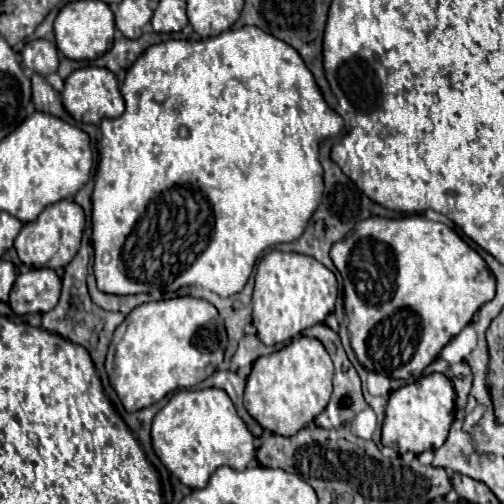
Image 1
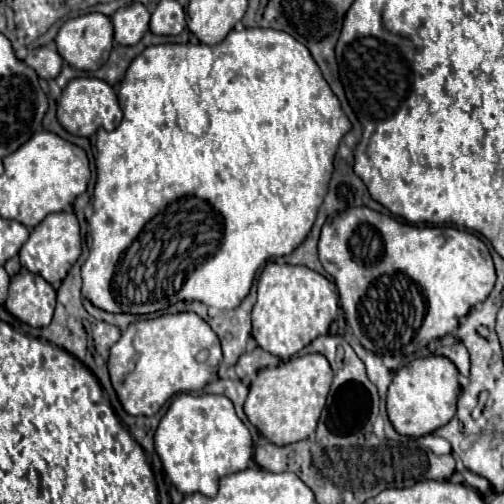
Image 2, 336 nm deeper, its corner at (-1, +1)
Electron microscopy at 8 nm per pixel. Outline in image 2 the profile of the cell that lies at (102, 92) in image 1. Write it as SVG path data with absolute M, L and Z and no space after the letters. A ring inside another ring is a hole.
M79 77L79 79L71 79L67 83L67 87L63 89L63 95L59 99L57 105L57 119L59 123L73 135L83 135L89 137L93 135L99 127L105 127L107 131L113 131L119 123L121 123L121 107L117 101L114 88L97 79L97 77Z

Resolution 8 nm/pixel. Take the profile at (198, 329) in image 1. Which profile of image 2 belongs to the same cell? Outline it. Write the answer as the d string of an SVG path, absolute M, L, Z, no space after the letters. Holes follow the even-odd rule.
M193 311L135 321L111 347L109 375L129 415L155 415L175 393L199 391L217 377L221 343L217 333Z

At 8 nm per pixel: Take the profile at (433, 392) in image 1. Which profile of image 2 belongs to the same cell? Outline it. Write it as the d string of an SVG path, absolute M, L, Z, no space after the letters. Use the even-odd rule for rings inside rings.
M423 357L407 363L395 373L387 393L389 421L399 435L423 437L443 427L455 415L459 395L459 371L447 357Z

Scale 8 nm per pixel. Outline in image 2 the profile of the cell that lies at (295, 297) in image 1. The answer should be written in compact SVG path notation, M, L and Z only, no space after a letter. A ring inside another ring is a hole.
M267 263L261 271L261 277L257 281L257 303L253 307L253 337L257 345L281 359L287 359L295 353L299 353L305 345L309 345L315 337L325 335L329 331L331 321L337 317L339 309L339 295L333 281L325 279L317 271L301 265L279 265L279 263Z

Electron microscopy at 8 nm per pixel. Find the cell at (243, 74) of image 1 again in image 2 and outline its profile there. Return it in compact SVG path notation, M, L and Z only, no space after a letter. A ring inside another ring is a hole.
M233 29L217 45L165 43L147 47L139 57L135 57L125 73L119 89L119 105L123 109L121 125L113 131L100 128L95 136L97 183L93 199L90 199L85 210L90 232L87 237L89 257L81 267L83 295L95 307L111 313L155 313L159 309L167 309L169 303L187 299L195 299L219 309L235 309L247 297L257 269L271 257L289 255L297 245L303 243L315 223L331 179L337 145L351 129L349 119L341 111L339 99L329 89L309 49L295 41L289 33L275 29ZM129 257L145 257L145 261L141 261L137 267L129 267Z

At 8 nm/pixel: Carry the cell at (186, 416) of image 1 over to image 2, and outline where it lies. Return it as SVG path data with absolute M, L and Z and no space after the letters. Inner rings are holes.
M179 393L155 431L155 451L171 483L181 493L203 493L215 497L217 479L247 469L253 456L251 433L235 415L225 395Z

